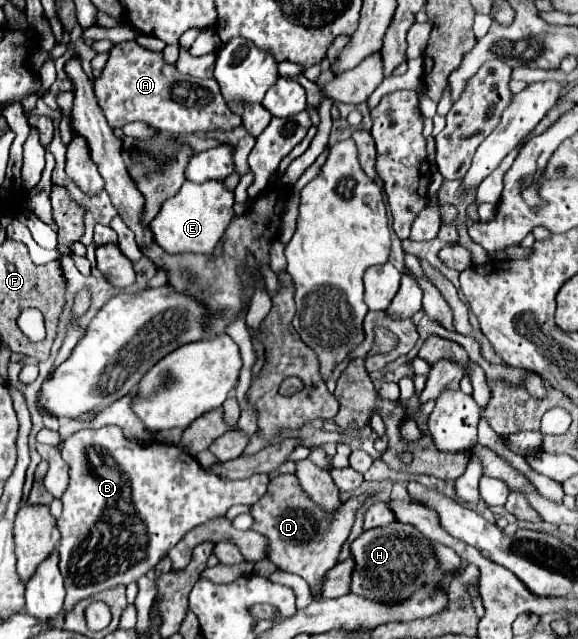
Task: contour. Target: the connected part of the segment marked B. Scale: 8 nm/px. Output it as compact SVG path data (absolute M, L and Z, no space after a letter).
M104 426L100 430L76 432L62 444L62 458L68 462L70 484L62 496L64 512L58 520L58 530L62 534L58 556L60 572L66 584L64 612L70 610L78 600L92 596L96 592L136 582L150 568L154 568L160 558L176 546L186 532L192 528L224 516L236 504L254 504L266 494L270 482L268 474L252 474L242 480L228 480L206 472L194 456L188 456L180 446L166 442L136 444L128 440L120 428Z

